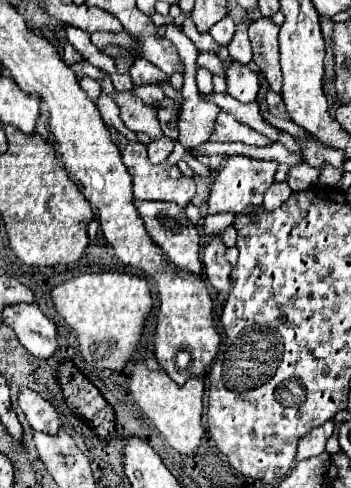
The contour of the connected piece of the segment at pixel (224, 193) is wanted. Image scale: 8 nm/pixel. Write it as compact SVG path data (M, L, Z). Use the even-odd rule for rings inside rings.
M245 155L227 157L223 169L217 171L215 183L211 187L207 213L231 211L231 213L239 215L239 213L251 211L253 207L259 207L263 203L263 193L275 183L275 179L273 179L275 171L277 171L277 161L263 161L263 159L253 159L253 157L245 157Z

